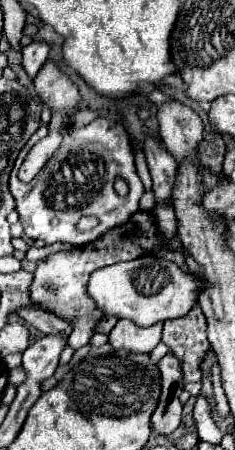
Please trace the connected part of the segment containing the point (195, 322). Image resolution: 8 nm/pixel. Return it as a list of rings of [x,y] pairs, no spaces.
[[[193,307],[191,313],[179,319],[169,319],[163,325],[163,339],[165,345],[169,345],[175,353],[175,357],[181,361],[183,381],[199,381],[201,371],[199,363],[209,349],[207,341],[207,321],[199,307]]]

